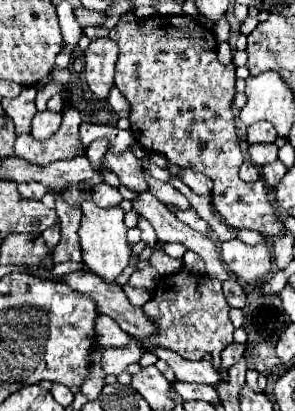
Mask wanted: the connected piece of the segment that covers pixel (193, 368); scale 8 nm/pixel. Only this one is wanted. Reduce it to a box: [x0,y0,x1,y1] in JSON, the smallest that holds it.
[141,343,219,385]

